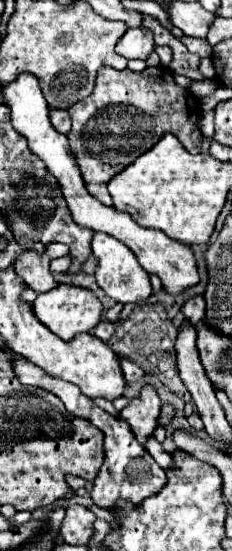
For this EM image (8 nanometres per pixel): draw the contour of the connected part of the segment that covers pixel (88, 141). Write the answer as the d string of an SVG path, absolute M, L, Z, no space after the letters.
M101 67L93 93L73 103L69 113L73 127L67 133L67 139L79 163L87 191L109 207L113 205L107 191L109 179L151 149L163 133L173 133L189 153L201 151L203 135L199 131L199 101L189 93L189 89L177 85L173 81L173 73L163 67L147 67L141 73Z

